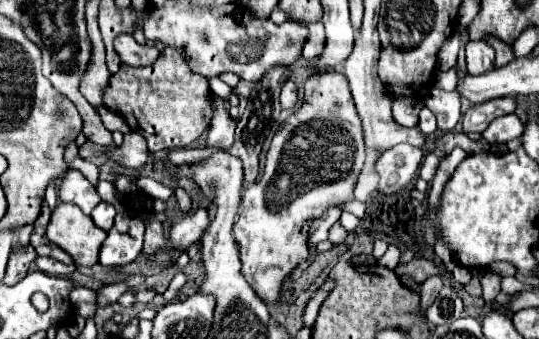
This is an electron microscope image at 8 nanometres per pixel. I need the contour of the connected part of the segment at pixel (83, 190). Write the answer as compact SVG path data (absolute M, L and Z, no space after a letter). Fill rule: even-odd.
M69 168L61 180L59 198L61 202L77 204L85 214L91 214L91 210L101 202L97 190L89 184L89 180L73 168Z

